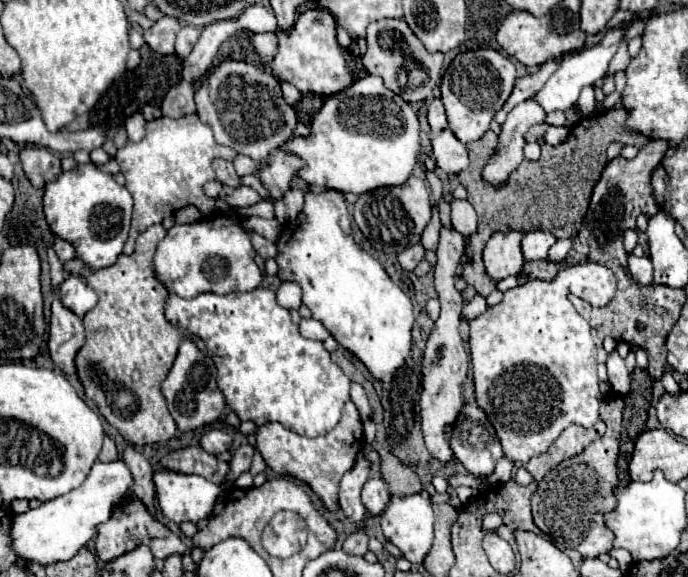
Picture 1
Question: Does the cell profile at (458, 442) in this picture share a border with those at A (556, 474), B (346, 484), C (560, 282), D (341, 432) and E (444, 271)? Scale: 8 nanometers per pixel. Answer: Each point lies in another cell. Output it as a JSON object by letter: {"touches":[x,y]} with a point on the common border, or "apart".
{"A":"apart","B":"apart","C":{"touches":[492,426]},"D":"apart","E":{"touches":[450,430]}}

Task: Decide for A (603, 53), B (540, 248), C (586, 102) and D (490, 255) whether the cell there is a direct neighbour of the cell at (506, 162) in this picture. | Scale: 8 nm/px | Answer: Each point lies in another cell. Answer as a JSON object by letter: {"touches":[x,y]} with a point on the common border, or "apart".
{"A":{"touches":[539,104]},"B":"apart","C":"apart","D":"apart"}

